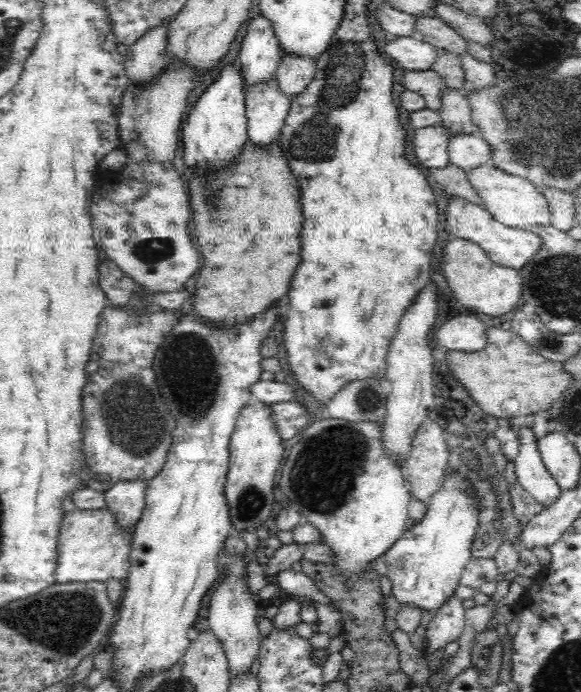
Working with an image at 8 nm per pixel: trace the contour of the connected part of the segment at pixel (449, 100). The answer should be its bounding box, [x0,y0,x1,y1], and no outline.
[434,86,476,134]

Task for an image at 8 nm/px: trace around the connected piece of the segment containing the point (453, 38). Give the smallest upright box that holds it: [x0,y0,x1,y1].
[411,15,465,54]

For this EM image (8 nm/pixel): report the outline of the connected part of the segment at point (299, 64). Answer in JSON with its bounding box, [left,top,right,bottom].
[275,55,314,99]

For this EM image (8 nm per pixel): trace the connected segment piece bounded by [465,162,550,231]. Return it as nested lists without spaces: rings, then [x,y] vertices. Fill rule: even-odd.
[[[484,162],[465,171],[465,181],[472,187],[474,195],[482,201],[480,206],[498,223],[529,231],[534,226],[549,225],[550,213],[546,200],[527,180],[506,174],[490,162]]]

